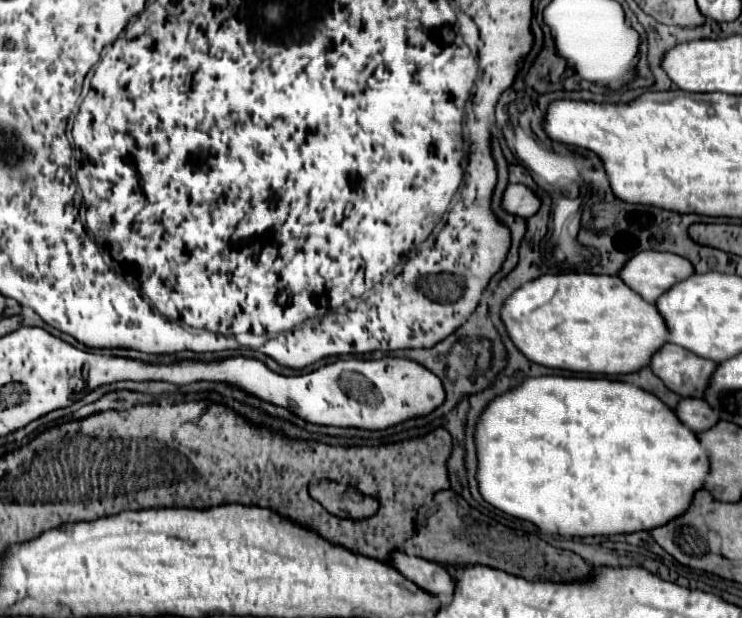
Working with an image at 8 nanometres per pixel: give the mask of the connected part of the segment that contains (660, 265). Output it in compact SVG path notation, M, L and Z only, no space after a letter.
M639 252L623 264L617 272L633 292L643 300L655 302L665 288L671 288L675 282L685 280L693 274L689 260L669 254L669 252Z

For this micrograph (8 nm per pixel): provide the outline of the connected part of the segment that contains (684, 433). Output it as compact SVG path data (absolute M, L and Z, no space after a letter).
M575 376L525 378L519 386L495 396L483 408L475 424L475 448L477 448L475 480L483 500L509 516L533 522L545 534L597 536L597 534L623 534L623 532L657 528L659 524L671 520L671 516L679 516L679 512L685 512L687 504L691 502L691 496L695 494L695 490L703 486L703 480L707 478L707 452L703 452L697 436L687 426L679 424L675 412L667 408L653 394L633 384L615 382L607 378L575 378Z

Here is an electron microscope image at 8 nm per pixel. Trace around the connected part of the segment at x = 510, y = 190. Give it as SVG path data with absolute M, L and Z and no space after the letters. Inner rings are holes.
M511 184L511 186L507 186L507 190L503 194L501 208L507 214L529 218L539 210L539 198L529 188L525 188L521 184Z

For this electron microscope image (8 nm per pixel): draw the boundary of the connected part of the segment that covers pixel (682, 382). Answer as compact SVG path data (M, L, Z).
M663 344L649 362L649 368L655 376L659 376L665 386L679 396L703 396L703 388L707 388L707 376L715 362L703 360L685 348L677 348L675 344Z

